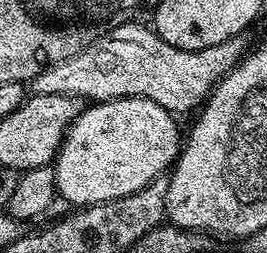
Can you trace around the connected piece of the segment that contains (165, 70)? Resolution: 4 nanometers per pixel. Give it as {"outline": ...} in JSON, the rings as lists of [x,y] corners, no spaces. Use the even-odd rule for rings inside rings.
{"outline":[[[134,23],[122,24],[80,50],[80,54],[72,54],[72,58],[64,58],[48,66],[29,81],[29,91],[34,94],[76,96],[86,102],[101,102],[120,96],[143,96],[164,106],[164,110],[171,114],[193,113],[247,51],[242,36],[233,36],[204,50],[180,50],[161,40],[153,27],[146,25],[145,28],[142,24]]]}

